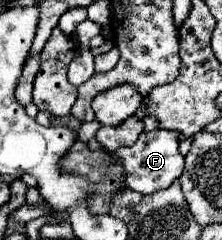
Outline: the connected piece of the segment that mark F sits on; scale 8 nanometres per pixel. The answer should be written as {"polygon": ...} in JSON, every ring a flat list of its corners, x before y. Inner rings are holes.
{"polygon":[[157,128,153,132,143,132,131,148,123,148,113,154,119,154,119,158,123,158,123,166,127,170,127,188,143,192,143,194,153,194,161,188,171,186,173,180,177,180,183,172,183,156,179,152,179,134,175,134,173,130]]}

